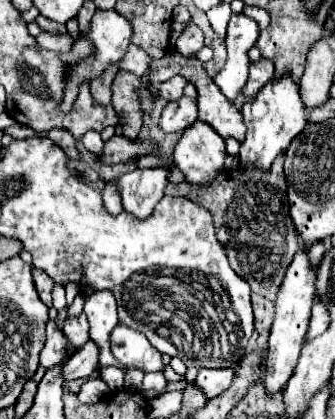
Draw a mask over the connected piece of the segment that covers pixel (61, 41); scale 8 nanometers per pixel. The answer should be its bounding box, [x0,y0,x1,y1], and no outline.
[35,33,75,53]

